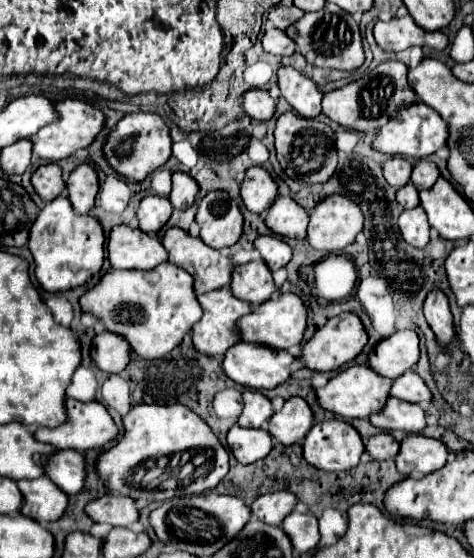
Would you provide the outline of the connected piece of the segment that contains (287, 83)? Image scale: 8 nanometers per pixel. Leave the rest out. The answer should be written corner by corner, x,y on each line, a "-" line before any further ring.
294,67
278,69
278,87
282,97
290,103
290,107
304,119
314,119
320,115
322,93
314,87
312,79

